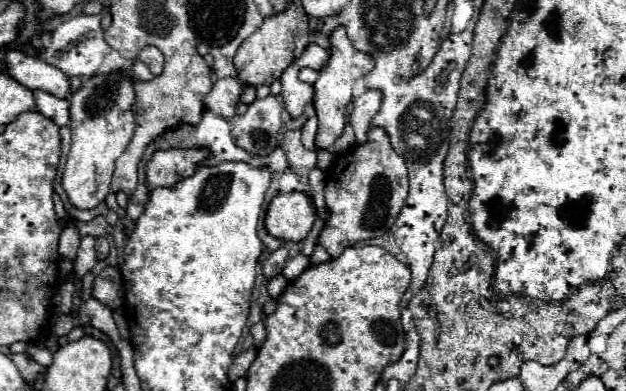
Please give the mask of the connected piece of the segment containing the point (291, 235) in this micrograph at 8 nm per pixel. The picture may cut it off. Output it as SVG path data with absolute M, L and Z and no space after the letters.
M304 192L276 194L266 210L264 226L268 234L278 240L300 242L308 236L316 220L316 210L312 208Z

